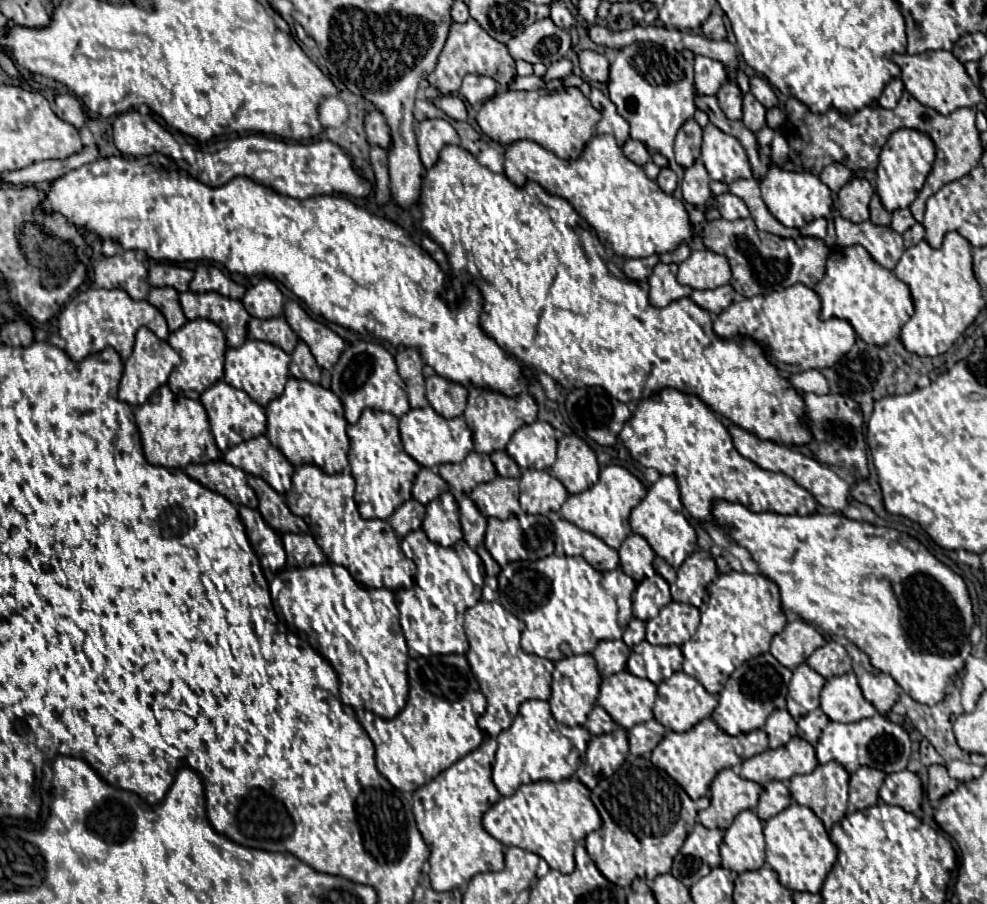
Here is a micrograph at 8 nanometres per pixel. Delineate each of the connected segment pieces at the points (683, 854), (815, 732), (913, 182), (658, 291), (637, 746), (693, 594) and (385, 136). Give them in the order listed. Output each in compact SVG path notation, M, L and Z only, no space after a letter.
M696 824L672 864L672 876L690 888L710 870L720 866L718 846L722 842L722 836L724 834L718 828L708 830L702 824Z
M814 710L814 712L798 718L798 736L816 746L822 728L824 728L828 722L830 722L830 720L828 720L828 716L826 716L822 710Z
M912 128L896 130L888 138L886 146L882 148L878 174L876 174L876 188L878 188L878 196L884 204L884 208L890 212L898 210L898 208L908 208L914 202L914 198L918 196L920 188L924 186L934 160L936 160L936 148L928 134L912 130Z
M656 264L652 276L648 278L650 284L650 304L654 304L656 308L664 308L666 304L690 296L692 288L684 286L676 280L678 274L678 266L676 264Z
M656 720L640 722L628 731L629 752L641 756L656 748L656 744L664 736L664 726Z
M704 550L690 554L678 568L678 580L670 585L673 601L687 603L699 608L706 595L706 586L718 576L712 556Z
M372 110L364 120L364 130L366 130L366 136L368 136L370 144L378 144L380 148L386 148L386 150L390 148L392 136L390 136L390 128L388 128L382 112Z

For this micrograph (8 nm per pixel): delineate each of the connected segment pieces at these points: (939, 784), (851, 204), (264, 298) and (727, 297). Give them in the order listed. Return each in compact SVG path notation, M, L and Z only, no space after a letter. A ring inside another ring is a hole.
M932 764L928 768L928 788L926 788L930 802L938 802L952 788L954 788L954 780L948 776L948 770L940 764Z
M854 178L838 192L836 208L850 222L864 222L870 218L868 202L874 188L866 178Z
M264 278L256 286L248 288L246 296L242 298L242 304L250 316L272 318L272 316L282 316L284 296L272 280Z
M720 286L716 290L694 290L690 296L700 308L712 312L712 314L720 314L724 308L728 308L734 302L734 288L732 286Z

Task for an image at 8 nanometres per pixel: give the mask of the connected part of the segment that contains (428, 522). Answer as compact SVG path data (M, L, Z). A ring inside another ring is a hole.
M444 492L442 496L438 496L438 500L432 500L426 506L422 530L432 542L440 546L452 546L462 538L458 504L450 492Z

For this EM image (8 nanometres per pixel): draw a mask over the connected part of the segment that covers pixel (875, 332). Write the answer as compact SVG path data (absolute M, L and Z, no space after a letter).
M860 244L832 250L826 262L824 278L814 290L822 300L822 320L832 316L844 318L864 342L876 346L884 346L888 340L898 338L902 324L906 324L914 312L910 288L906 288L906 284L902 284L902 280L898 280L890 270L874 262L874 258Z

